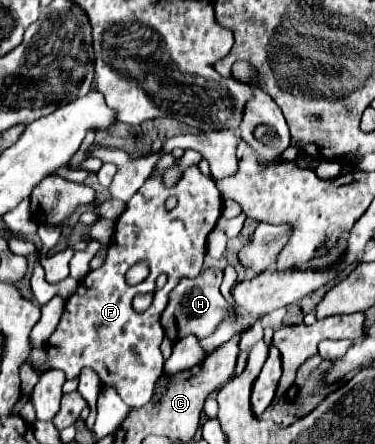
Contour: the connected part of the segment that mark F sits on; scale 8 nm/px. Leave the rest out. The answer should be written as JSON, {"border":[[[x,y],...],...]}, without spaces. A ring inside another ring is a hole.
{"border":[[[162,154],[156,164],[158,176],[148,178],[126,204],[126,210],[116,222],[106,262],[98,270],[88,272],[78,284],[78,290],[66,300],[66,310],[56,332],[48,338],[48,362],[44,364],[48,370],[58,368],[66,372],[66,378],[76,378],[84,366],[90,366],[102,376],[98,370],[100,364],[110,374],[110,384],[118,390],[120,398],[132,408],[152,400],[154,384],[162,376],[164,358],[160,342],[164,330],[160,326],[160,314],[164,304],[168,304],[168,292],[176,288],[180,278],[195,278],[200,274],[206,254],[206,236],[222,210],[222,196],[216,182],[204,176],[198,166],[190,166],[172,188],[164,186],[162,172],[172,162],[172,154]],[[170,196],[176,196],[178,204],[166,210],[166,200]],[[140,260],[148,262],[150,274],[140,284],[132,286],[126,282],[126,272]],[[162,278],[164,282],[160,284]],[[144,292],[154,294],[152,306],[144,312],[136,312],[132,299]]]}

